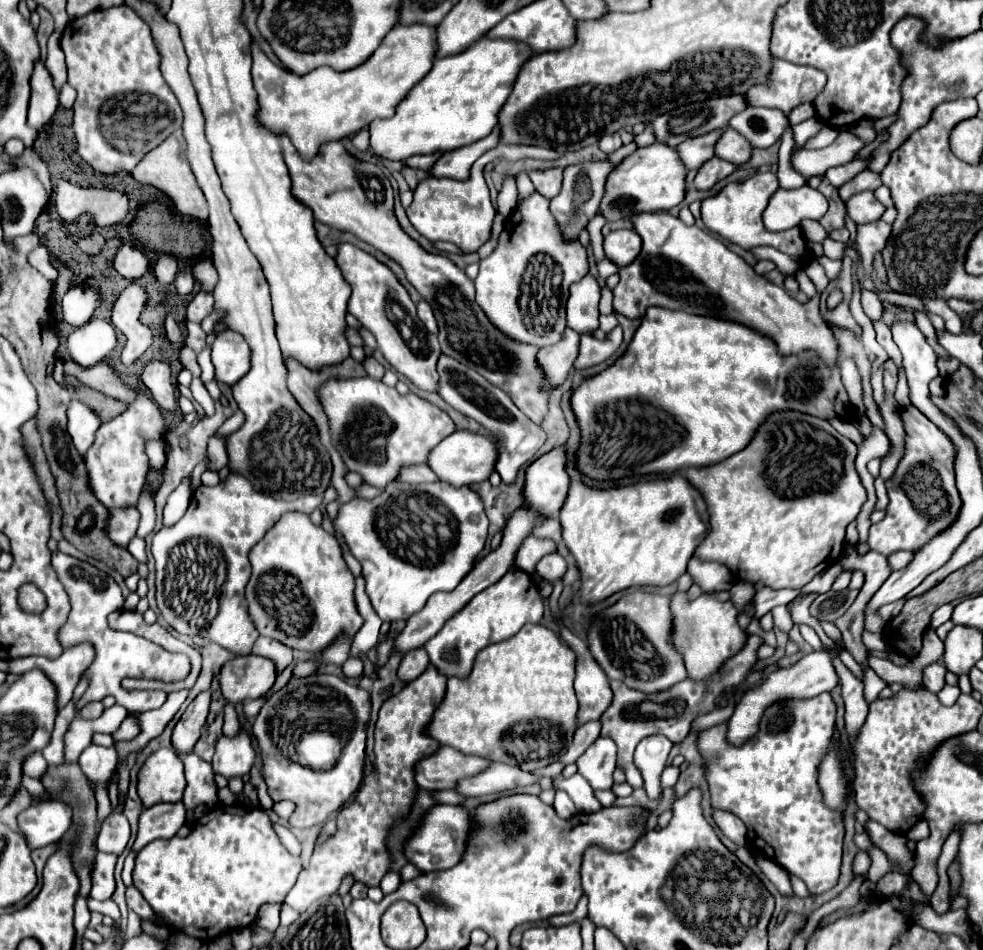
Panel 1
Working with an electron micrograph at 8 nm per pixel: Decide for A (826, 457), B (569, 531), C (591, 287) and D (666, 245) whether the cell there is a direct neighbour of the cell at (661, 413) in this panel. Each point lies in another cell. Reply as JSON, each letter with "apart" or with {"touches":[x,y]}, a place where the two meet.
{"A":{"touches":[755,433]},"B":{"touches":[661,475]},"C":"apart","D":{"touches":[744,325]}}

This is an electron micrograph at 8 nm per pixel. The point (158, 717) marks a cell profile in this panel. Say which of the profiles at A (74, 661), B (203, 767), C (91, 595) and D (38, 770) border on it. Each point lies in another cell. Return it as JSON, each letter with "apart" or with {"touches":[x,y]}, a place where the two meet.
{"A":"apart","B":"apart","C":{"touches":[153,709]},"D":"apart"}

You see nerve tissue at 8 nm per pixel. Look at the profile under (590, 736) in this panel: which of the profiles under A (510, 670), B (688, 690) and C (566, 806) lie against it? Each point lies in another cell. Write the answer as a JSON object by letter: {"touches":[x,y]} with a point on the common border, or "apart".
{"A":{"touches":[570,744]},"B":{"touches":[601,728]},"C":"apart"}

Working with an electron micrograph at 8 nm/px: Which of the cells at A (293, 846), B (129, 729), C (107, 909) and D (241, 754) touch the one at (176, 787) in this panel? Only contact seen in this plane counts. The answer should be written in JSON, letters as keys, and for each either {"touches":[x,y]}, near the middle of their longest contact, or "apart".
{"A":"apart","B":"apart","C":"apart","D":"apart"}

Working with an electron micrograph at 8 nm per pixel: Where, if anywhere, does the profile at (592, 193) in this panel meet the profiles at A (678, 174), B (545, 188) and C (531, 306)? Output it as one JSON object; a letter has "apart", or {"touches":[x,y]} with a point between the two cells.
{"A":{"touches":[603,190]},"B":{"touches":[561,186]},"C":{"touches":[558,226]}}

